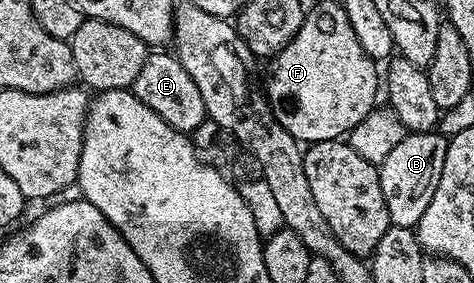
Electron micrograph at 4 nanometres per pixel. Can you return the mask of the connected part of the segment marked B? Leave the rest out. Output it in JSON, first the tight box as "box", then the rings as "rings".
{"box":[379,129,449,228],"rings":[[[434,129],[406,133],[403,141],[379,164],[379,185],[383,185],[383,201],[387,201],[390,224],[416,228],[427,205],[431,205],[431,197],[435,197],[435,189],[439,189],[439,177],[443,177],[443,160],[449,144],[449,139],[439,132]]]}

